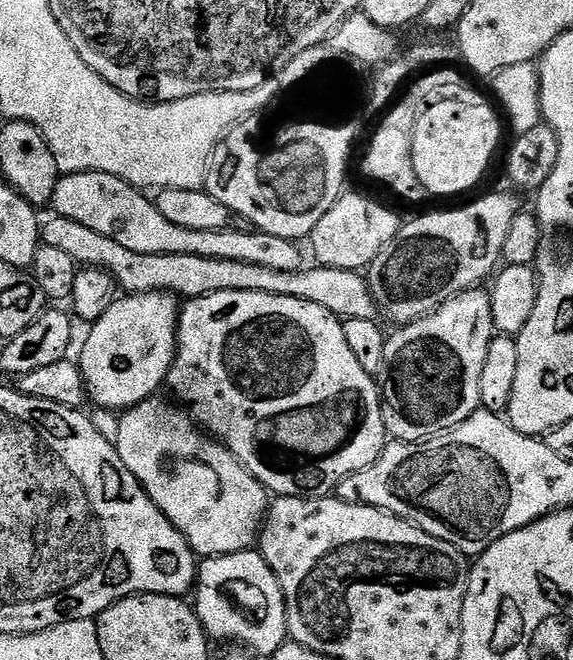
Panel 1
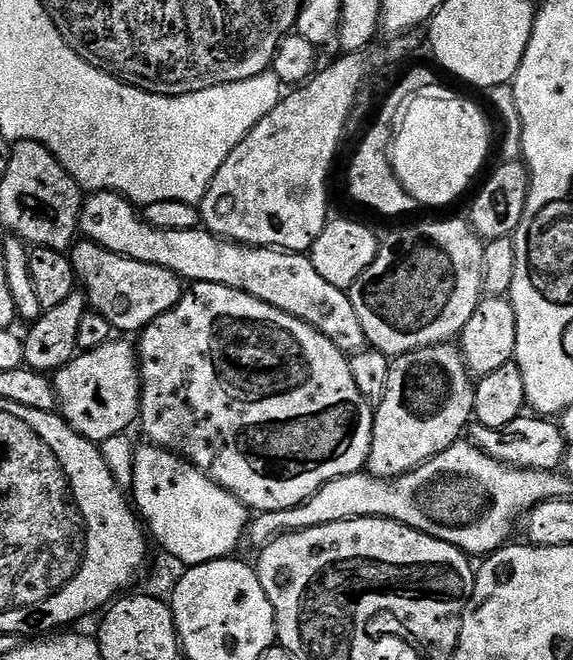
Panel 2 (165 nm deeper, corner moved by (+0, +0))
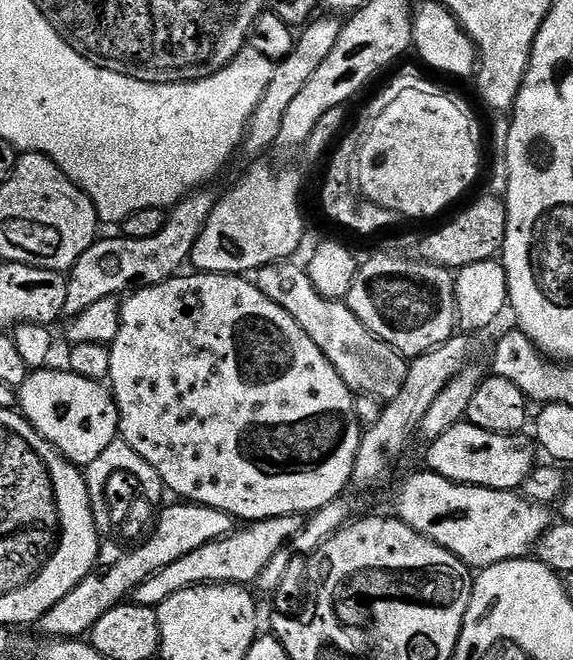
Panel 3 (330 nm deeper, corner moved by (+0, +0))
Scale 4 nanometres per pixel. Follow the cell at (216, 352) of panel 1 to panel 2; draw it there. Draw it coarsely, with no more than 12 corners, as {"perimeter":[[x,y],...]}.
{"perimeter":[[230,286],[139,333],[138,428],[253,513],[365,471],[349,357]]}

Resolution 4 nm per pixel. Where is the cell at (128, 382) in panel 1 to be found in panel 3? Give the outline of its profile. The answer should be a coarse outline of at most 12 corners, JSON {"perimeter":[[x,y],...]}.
{"perimeter":[[29,371],[18,408],[71,464],[118,438],[107,383]]}

